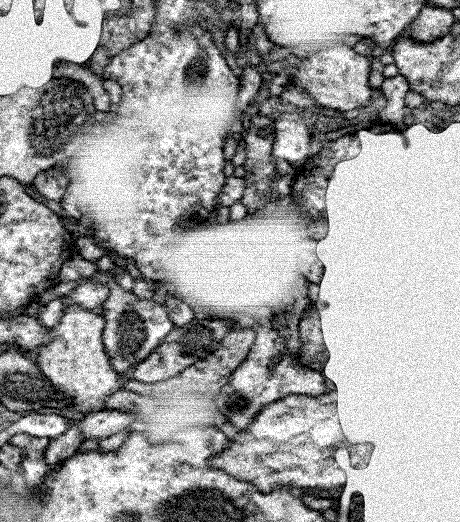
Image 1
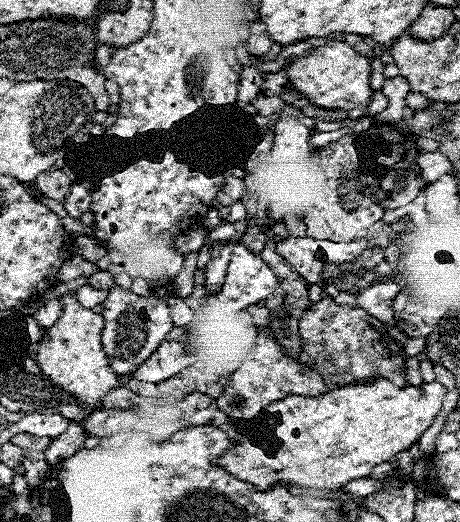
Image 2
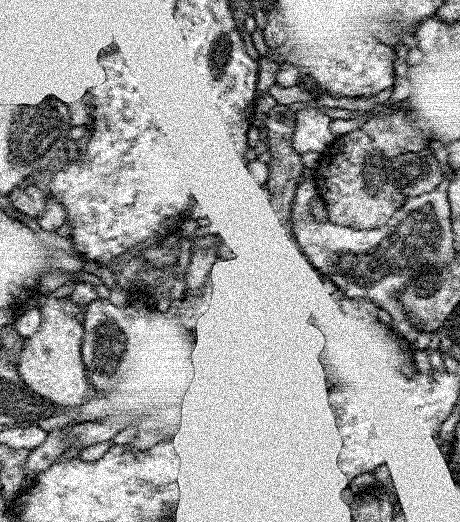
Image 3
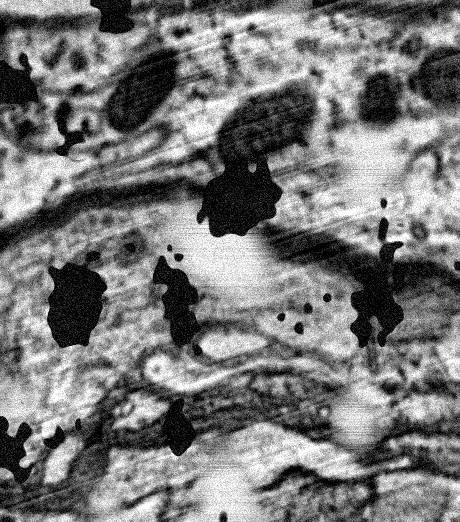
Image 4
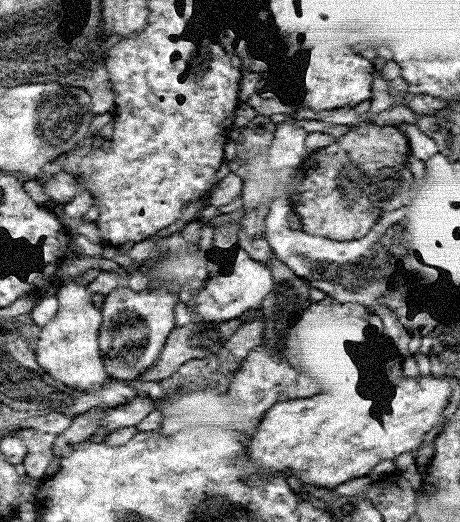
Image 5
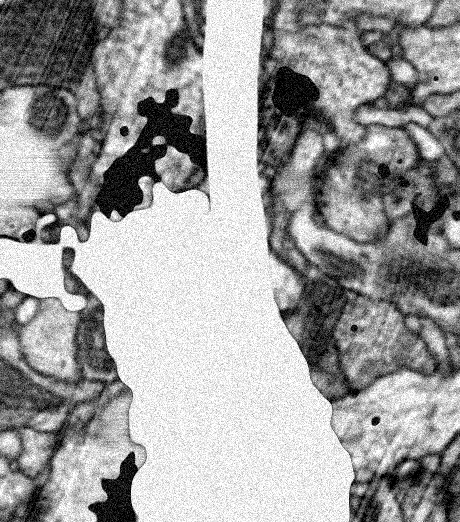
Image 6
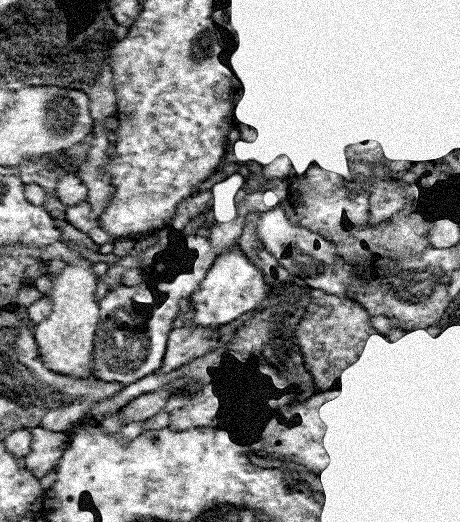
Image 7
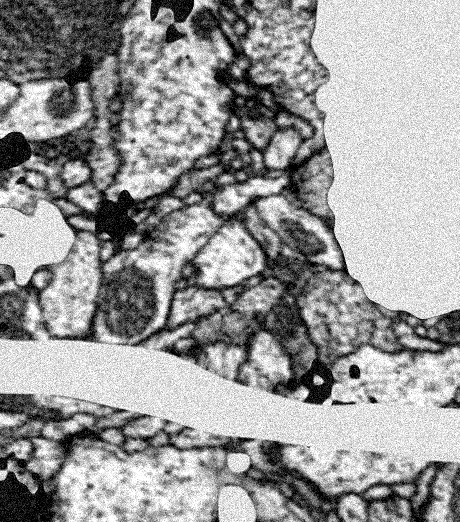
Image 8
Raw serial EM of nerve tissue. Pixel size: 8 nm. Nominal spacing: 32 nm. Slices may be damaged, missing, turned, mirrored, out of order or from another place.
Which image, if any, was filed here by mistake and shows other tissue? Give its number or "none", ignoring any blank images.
4

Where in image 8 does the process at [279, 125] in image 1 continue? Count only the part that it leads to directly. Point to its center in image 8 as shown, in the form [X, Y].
[279, 156]

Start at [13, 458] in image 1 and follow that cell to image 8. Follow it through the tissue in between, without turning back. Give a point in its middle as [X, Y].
[20, 450]

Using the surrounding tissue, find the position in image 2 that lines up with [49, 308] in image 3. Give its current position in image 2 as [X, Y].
[67, 297]

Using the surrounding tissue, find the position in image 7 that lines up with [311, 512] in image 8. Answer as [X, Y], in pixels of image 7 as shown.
[313, 496]

